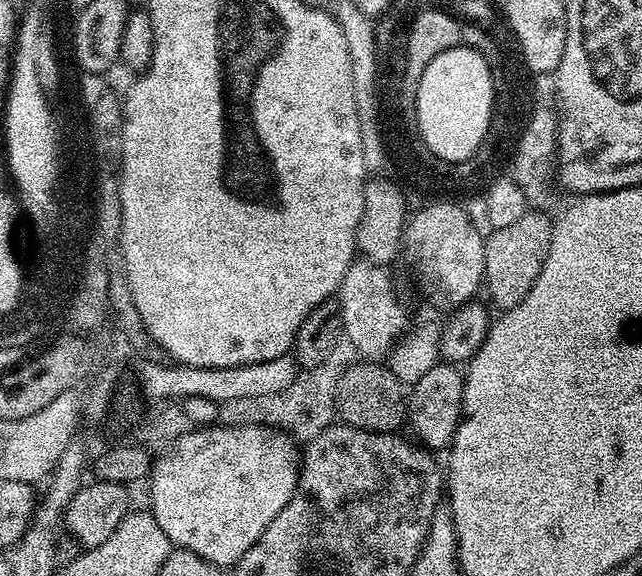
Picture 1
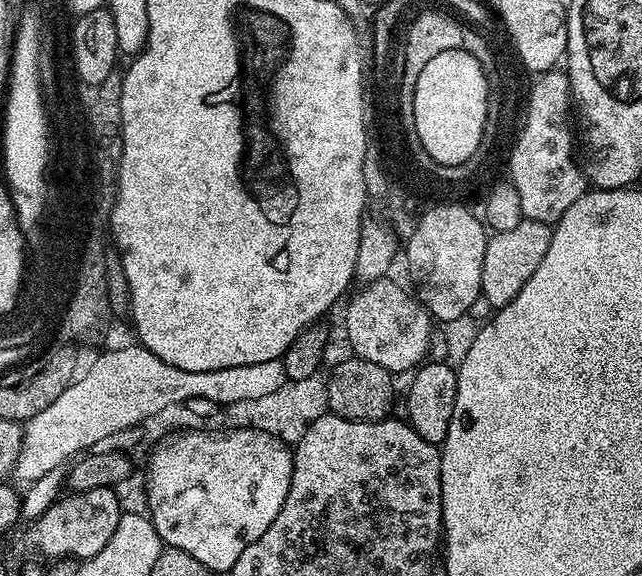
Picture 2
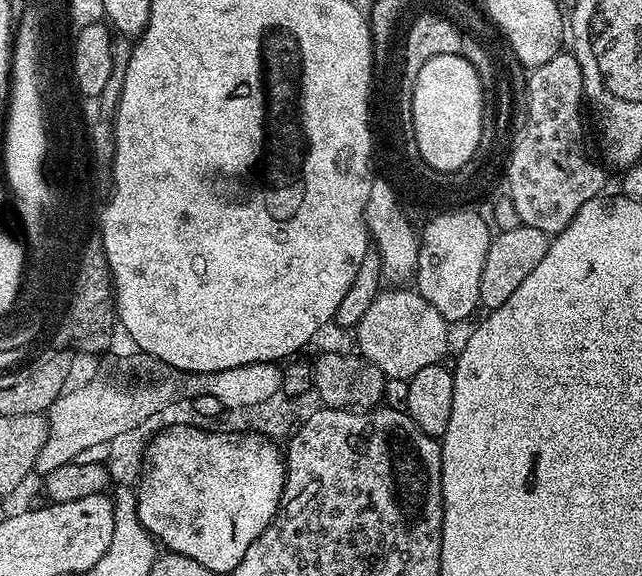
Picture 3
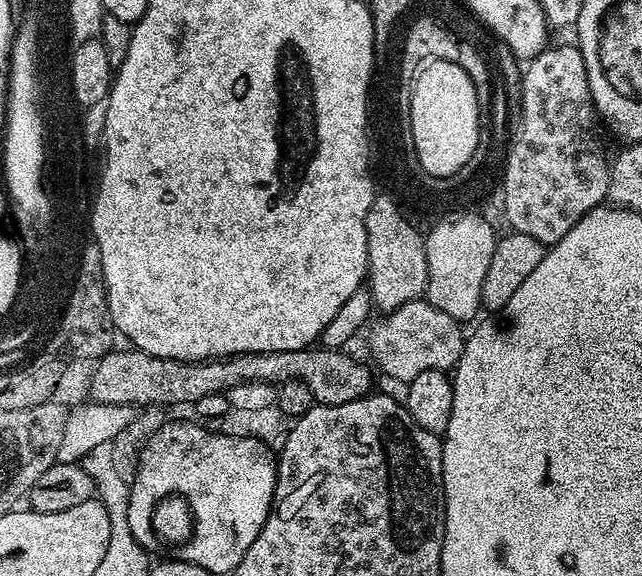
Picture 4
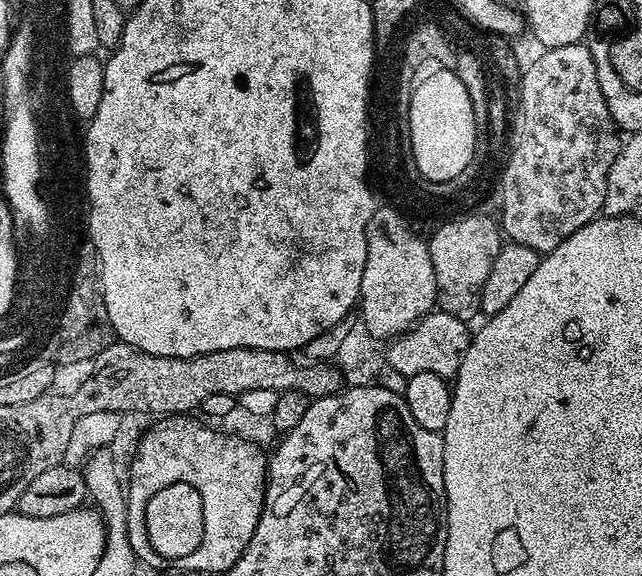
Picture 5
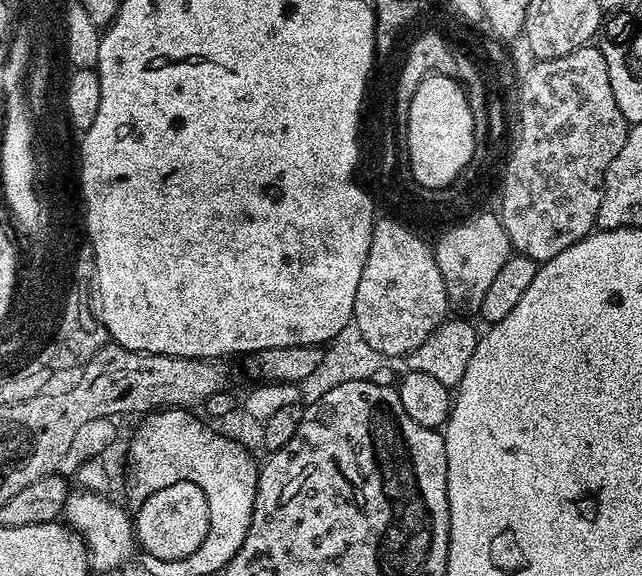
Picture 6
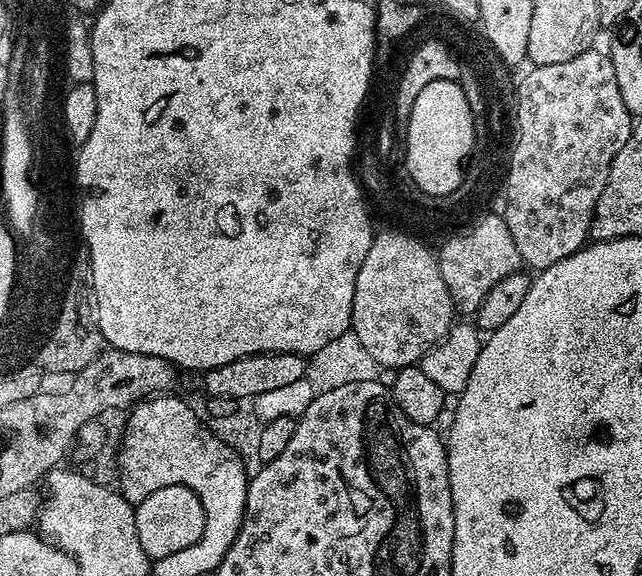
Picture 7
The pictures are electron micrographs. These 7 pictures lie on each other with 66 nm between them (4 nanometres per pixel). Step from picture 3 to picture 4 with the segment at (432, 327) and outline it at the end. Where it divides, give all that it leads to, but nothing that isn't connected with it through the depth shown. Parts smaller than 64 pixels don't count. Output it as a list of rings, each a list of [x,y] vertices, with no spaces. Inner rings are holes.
[[[419,298],[406,302],[396,309],[381,315],[381,320],[372,328],[372,356],[376,364],[392,380],[407,382],[418,378],[425,370],[455,369],[464,349],[465,333],[450,314],[442,314],[427,299]]]

